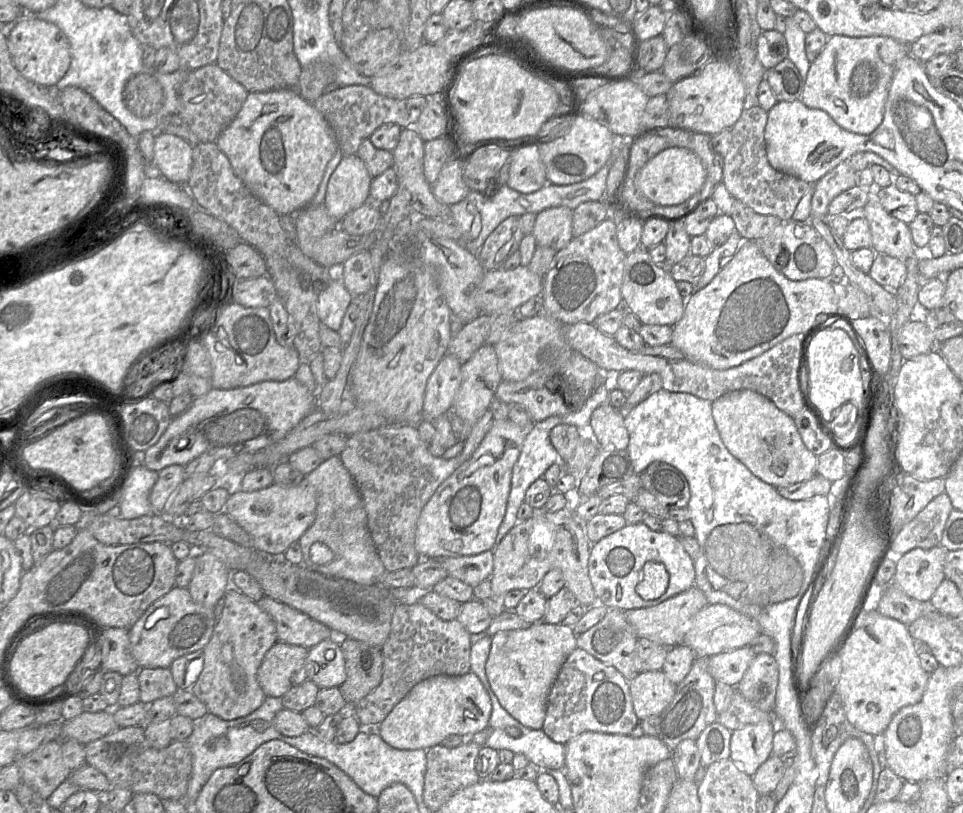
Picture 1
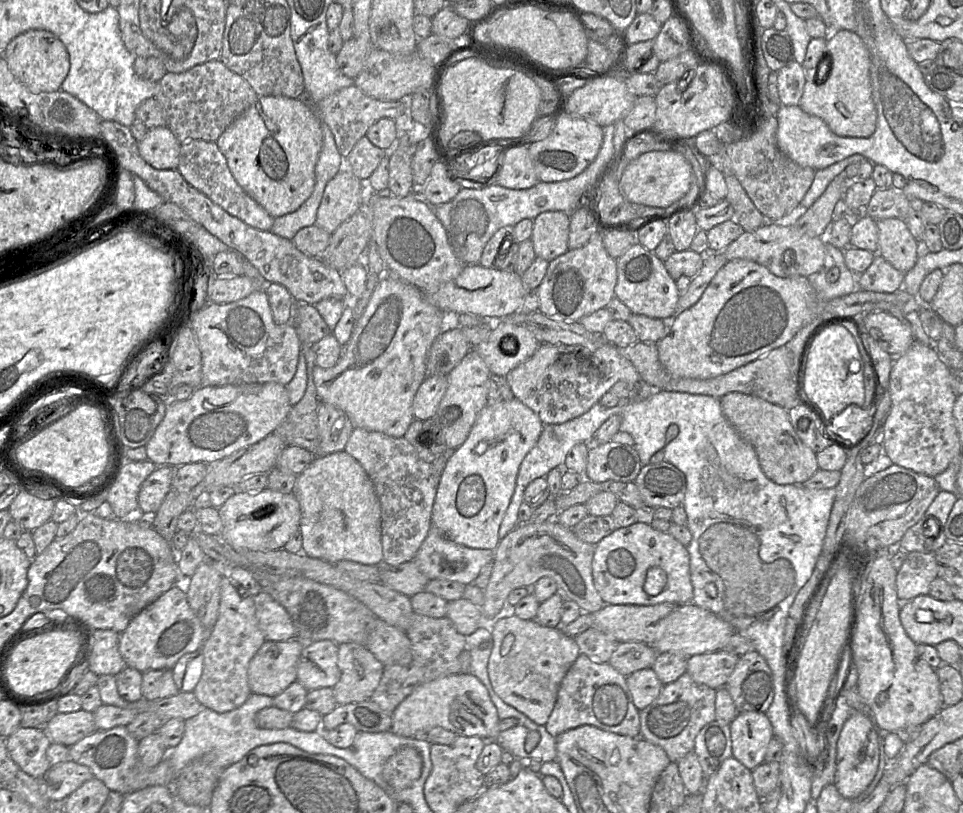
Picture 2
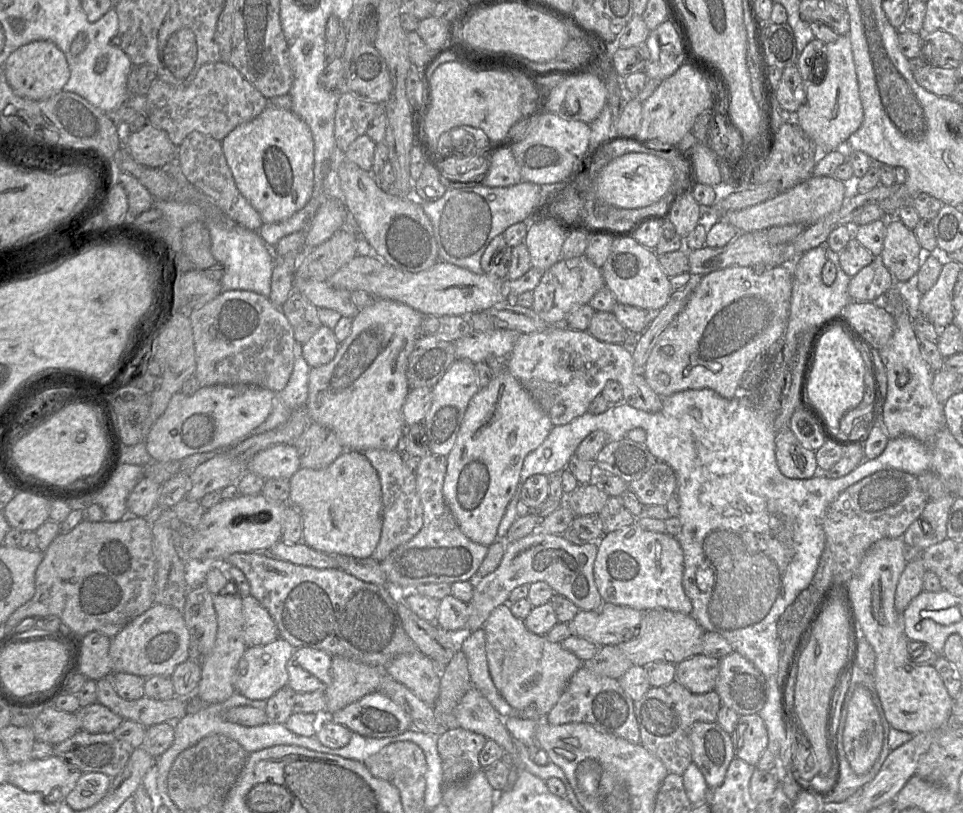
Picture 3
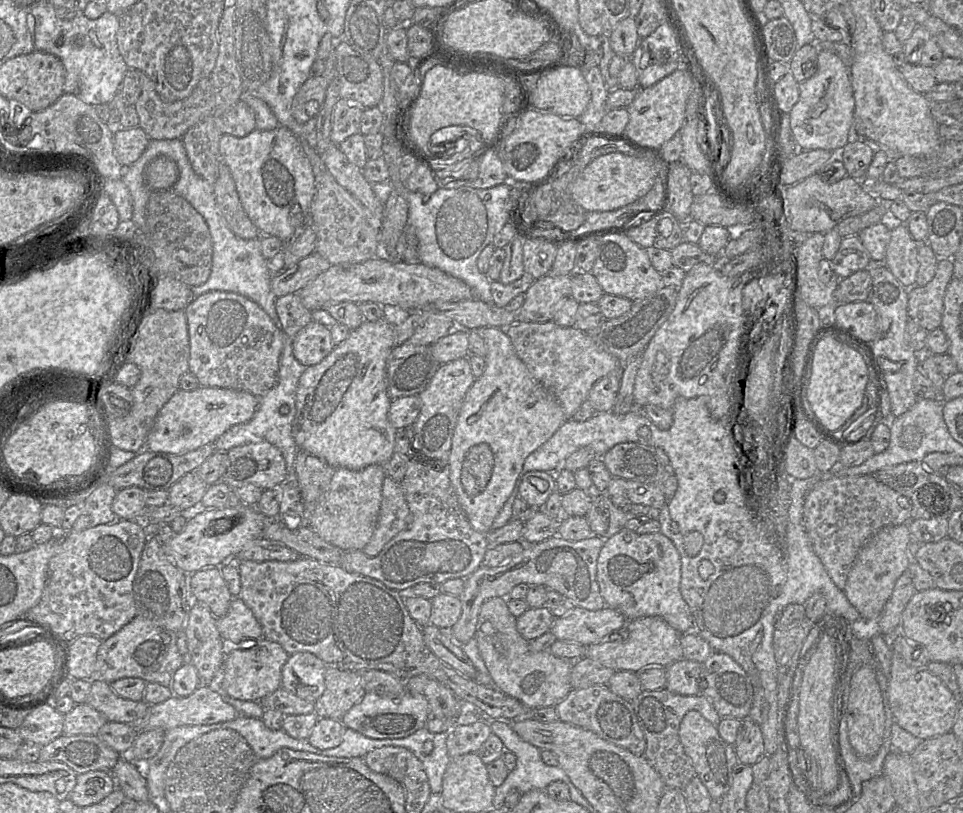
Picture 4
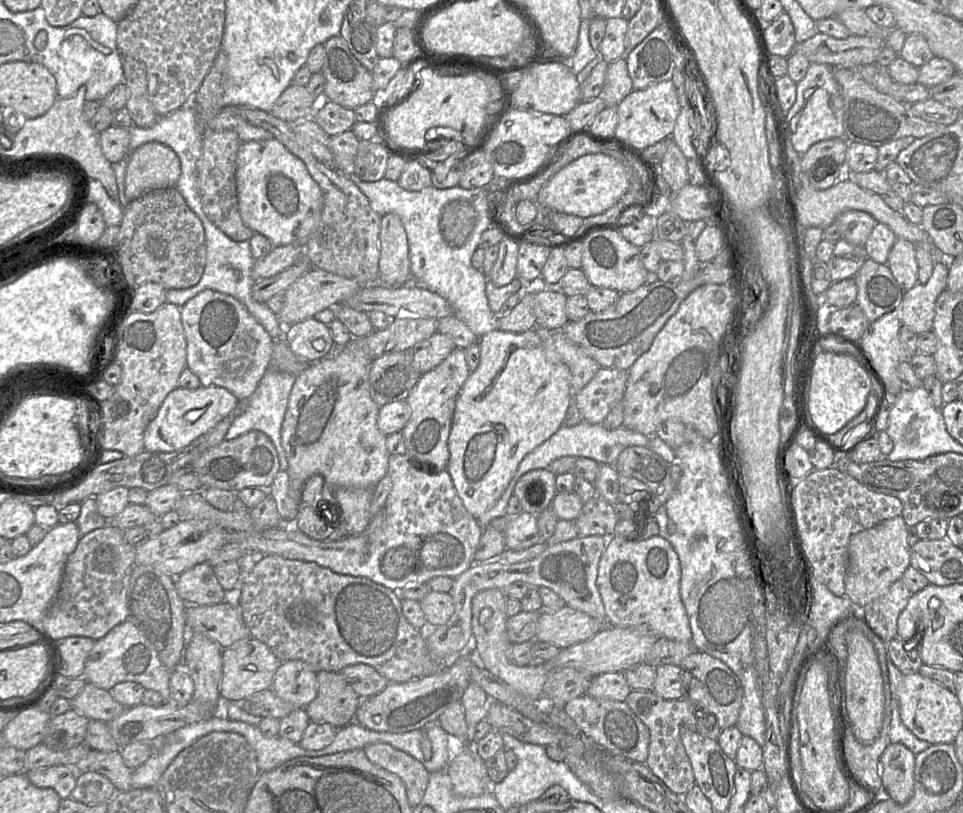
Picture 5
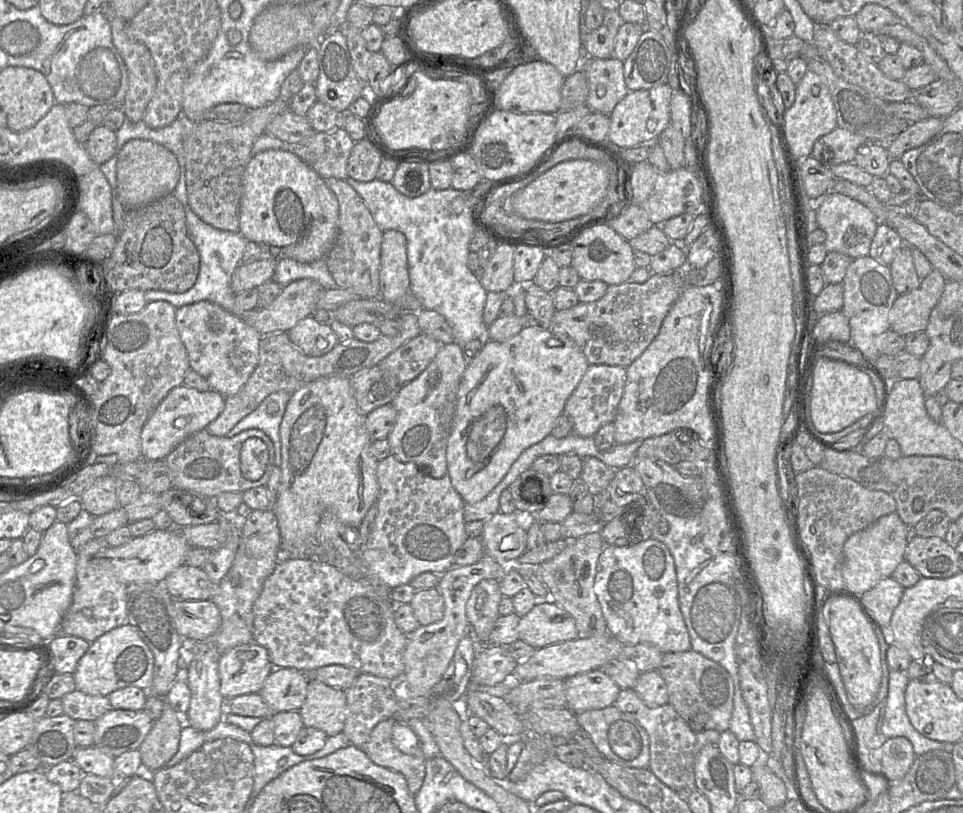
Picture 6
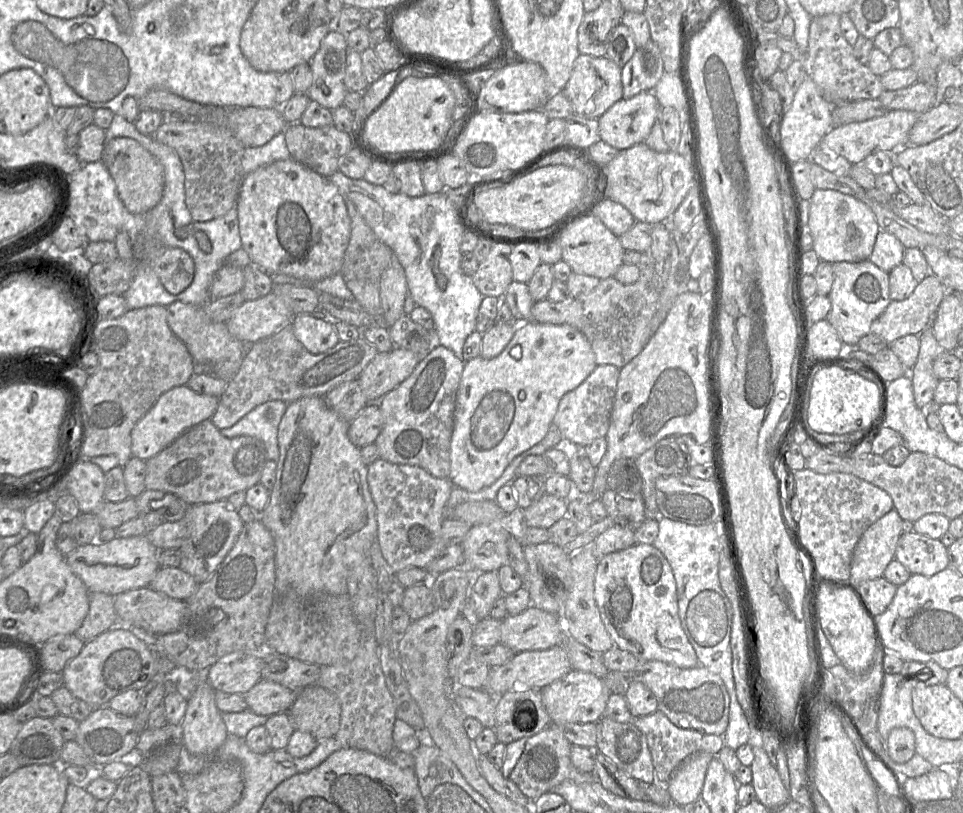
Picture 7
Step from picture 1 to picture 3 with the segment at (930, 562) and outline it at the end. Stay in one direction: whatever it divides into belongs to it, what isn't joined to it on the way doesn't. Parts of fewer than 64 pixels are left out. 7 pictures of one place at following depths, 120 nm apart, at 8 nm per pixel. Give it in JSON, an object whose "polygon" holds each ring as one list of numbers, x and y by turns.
{"polygon":[[921,557,908,562,900,575,895,593,895,608,902,614,910,602,923,591,926,567]]}

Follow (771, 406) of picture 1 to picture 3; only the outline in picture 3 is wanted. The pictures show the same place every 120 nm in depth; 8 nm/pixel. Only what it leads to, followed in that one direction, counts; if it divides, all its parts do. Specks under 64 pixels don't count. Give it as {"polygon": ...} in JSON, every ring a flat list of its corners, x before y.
{"polygon":[[790,428,776,434,776,463,787,478,808,479,819,473,815,452,805,448]]}

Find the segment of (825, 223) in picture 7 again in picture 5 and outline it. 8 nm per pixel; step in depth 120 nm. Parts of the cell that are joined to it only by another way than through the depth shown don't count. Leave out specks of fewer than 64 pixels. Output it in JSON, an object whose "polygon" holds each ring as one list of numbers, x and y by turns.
{"polygon":[[849,210,840,214,835,223,840,228,842,239,852,245,864,247,877,221,866,212]]}

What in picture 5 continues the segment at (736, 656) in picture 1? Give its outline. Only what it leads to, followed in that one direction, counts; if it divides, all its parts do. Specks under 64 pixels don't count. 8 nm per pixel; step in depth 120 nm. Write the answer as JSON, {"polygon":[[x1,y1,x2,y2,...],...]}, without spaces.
{"polygon":[[664,664,656,667,656,678,652,691,665,700,678,700,686,696,691,674,679,666]]}

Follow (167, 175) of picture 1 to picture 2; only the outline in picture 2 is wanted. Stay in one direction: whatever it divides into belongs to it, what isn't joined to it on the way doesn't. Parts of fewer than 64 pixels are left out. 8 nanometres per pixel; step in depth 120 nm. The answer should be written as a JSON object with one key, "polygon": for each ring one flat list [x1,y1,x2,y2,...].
{"polygon":[[167,126,147,130,144,138,138,142,140,156,156,169,177,169,181,144]]}

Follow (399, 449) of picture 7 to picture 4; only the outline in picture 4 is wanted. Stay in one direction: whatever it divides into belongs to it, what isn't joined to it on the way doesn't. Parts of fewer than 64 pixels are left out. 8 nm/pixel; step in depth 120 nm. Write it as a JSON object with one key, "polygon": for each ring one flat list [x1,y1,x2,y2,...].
{"polygon":[[460,358,441,365,426,389,418,395,422,408,413,424,414,450,430,462,447,463,463,401,475,380,469,359]]}

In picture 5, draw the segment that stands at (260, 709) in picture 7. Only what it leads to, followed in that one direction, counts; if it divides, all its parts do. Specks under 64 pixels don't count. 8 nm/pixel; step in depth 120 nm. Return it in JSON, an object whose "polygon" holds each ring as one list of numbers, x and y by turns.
{"polygon":[[300,660,282,662,271,690,295,709,305,708,317,696,317,672]]}

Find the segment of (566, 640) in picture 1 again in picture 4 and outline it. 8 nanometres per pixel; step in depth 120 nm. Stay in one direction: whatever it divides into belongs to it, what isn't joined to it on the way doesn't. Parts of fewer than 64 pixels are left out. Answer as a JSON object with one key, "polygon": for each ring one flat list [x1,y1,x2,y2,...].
{"polygon":[[490,598,478,616,475,638,480,655,493,684,529,709,555,707,572,690,570,675,573,661,554,656,550,651,532,652,529,642,517,630,516,620,508,608,508,599]]}

